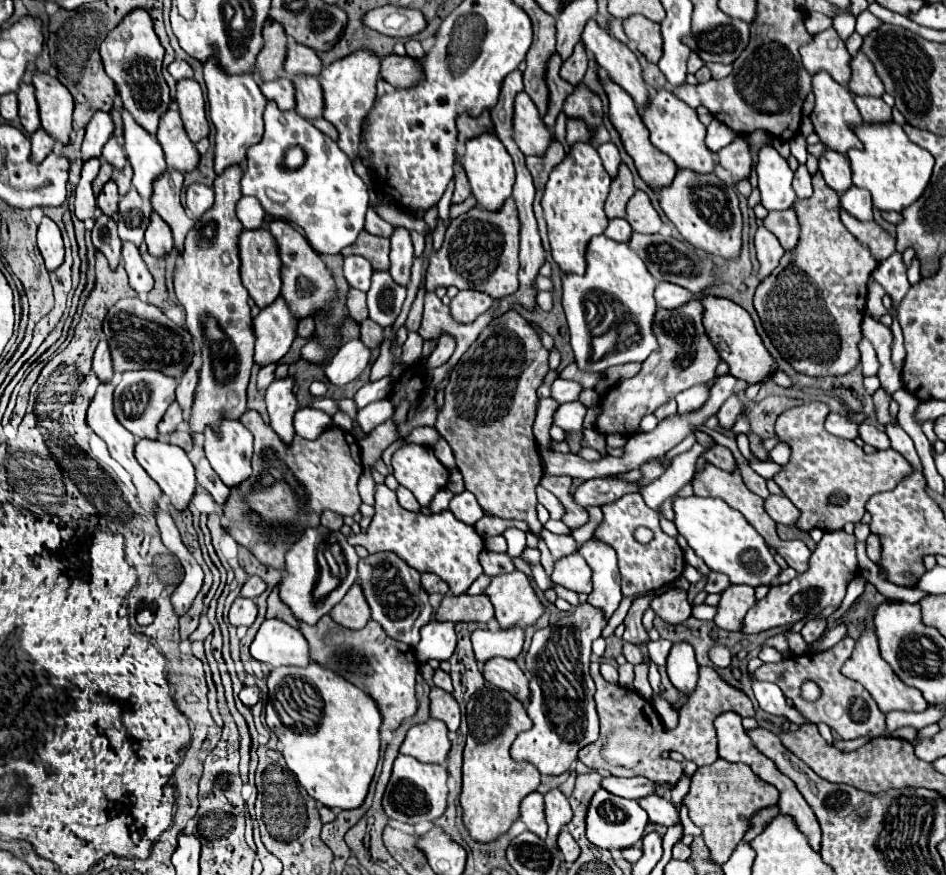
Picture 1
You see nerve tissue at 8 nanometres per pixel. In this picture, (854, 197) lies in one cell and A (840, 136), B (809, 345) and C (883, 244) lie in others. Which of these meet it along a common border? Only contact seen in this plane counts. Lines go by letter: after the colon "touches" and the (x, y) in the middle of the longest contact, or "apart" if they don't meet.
A: apart
B: touches (840, 203)
C: touches (856, 217)

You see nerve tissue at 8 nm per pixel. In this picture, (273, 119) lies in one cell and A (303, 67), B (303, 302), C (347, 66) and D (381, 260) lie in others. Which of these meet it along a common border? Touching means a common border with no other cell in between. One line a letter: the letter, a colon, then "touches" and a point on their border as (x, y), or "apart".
A: apart
B: touches (299, 229)
C: touches (343, 151)
D: touches (354, 241)

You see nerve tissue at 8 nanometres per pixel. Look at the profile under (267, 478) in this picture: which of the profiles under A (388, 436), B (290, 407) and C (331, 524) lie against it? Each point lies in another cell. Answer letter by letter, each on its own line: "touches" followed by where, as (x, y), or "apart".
A: touches (360, 454)
B: touches (280, 437)
C: touches (330, 510)

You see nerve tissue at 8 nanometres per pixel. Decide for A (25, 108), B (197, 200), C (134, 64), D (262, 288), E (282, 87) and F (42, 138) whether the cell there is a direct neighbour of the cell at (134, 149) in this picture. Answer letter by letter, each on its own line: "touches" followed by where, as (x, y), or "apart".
A: apart
B: apart
C: touches (138, 123)
D: apart
E: apart
F: apart

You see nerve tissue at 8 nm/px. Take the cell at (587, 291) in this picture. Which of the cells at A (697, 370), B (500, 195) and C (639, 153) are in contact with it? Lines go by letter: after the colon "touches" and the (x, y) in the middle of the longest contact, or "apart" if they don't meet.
A: touches (653, 335)
B: apart
C: apart

